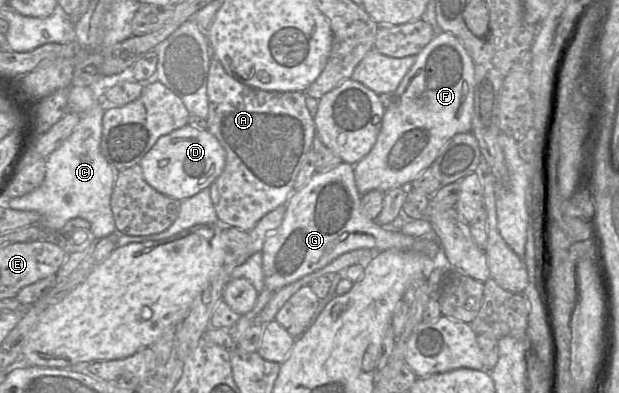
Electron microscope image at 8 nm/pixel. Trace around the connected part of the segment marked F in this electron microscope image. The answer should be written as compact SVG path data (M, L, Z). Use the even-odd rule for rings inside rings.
M447 32L436 33L433 39L415 56L416 60L407 74L400 82L398 88L394 92L394 103L385 110L379 135L376 143L369 154L361 161L354 165L355 183L359 193L363 196L372 190L387 192L388 190L410 186L411 183L428 167L430 167L443 146L457 133L470 132L472 115L473 115L473 99L474 99L474 64L462 43L452 34Z

